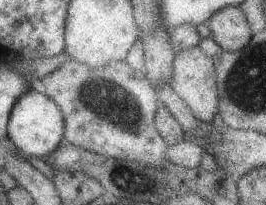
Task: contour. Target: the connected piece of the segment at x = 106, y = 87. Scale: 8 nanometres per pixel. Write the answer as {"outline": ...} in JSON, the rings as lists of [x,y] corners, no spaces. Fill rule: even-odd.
{"outline":[[[125,59],[99,69],[72,60],[47,74],[42,78],[42,82],[45,86],[45,93],[63,110],[66,121],[65,143],[71,143],[107,157],[136,161],[156,168],[163,167],[170,162],[167,158],[169,144],[160,134],[155,119],[160,98],[144,69],[132,68]]]}

